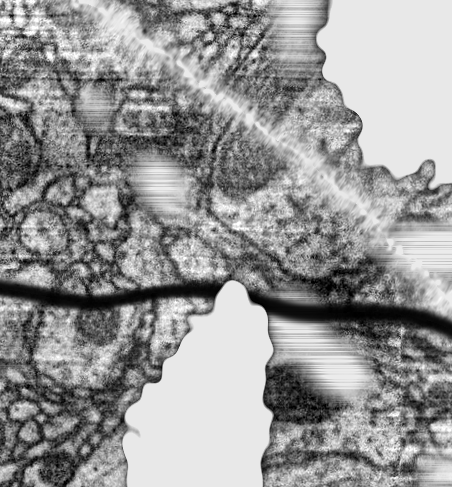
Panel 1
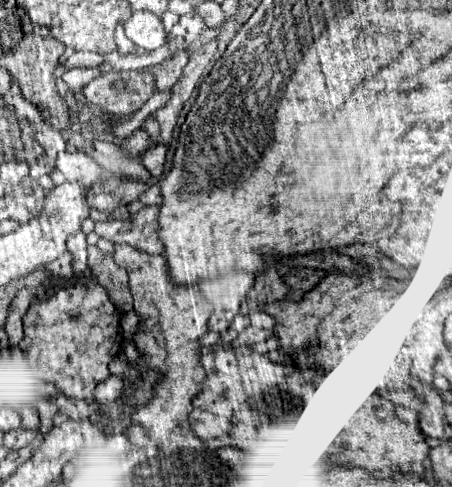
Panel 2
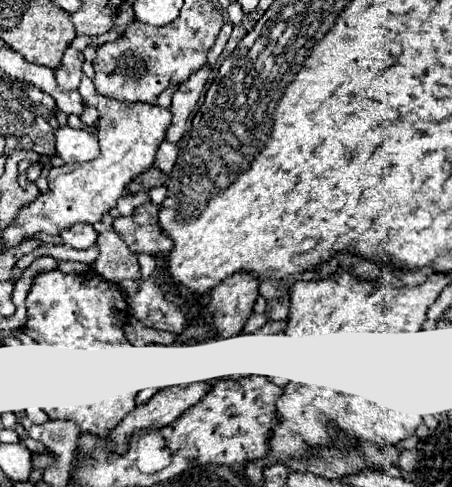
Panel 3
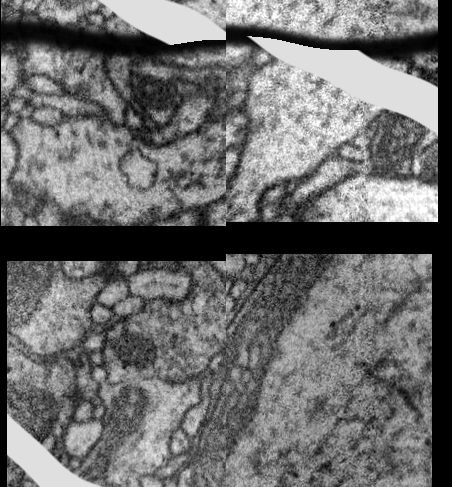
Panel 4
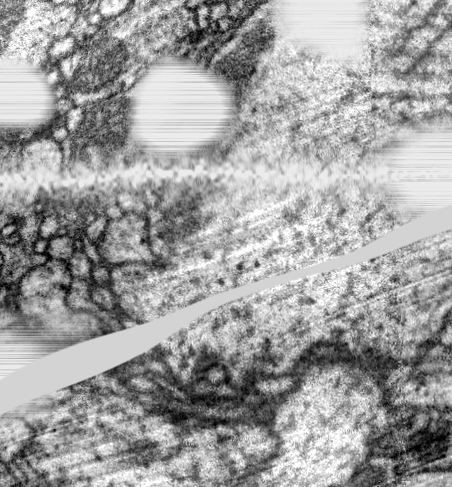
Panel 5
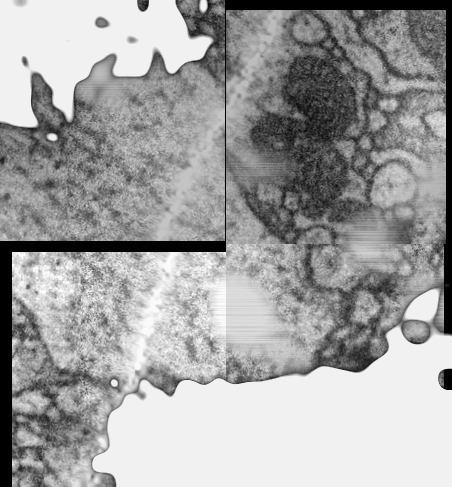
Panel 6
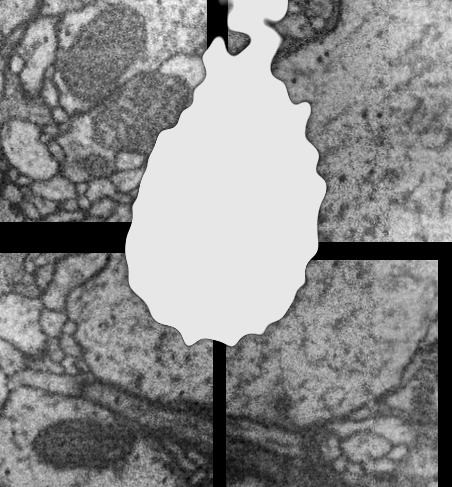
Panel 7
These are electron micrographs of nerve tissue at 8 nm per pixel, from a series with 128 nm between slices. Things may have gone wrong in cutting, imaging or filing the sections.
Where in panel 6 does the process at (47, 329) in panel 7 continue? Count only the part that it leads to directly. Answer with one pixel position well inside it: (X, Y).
(365, 308)

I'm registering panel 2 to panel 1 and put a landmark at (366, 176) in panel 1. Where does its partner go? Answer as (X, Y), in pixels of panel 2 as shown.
(362, 158)

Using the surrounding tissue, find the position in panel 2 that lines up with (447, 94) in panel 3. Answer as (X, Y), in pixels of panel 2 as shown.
(426, 103)

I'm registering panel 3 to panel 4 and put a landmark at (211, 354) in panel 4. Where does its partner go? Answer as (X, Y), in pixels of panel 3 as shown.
(197, 64)

